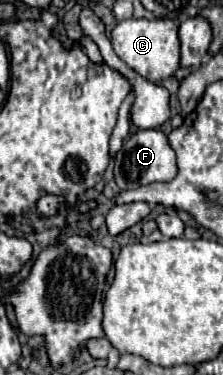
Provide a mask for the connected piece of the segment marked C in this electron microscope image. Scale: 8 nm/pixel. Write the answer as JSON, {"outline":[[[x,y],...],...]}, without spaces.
{"outline":[[[123,20],[115,26],[111,34],[111,44],[115,54],[137,74],[147,78],[149,82],[159,82],[163,78],[173,76],[179,68],[179,36],[177,24],[173,20]]]}

